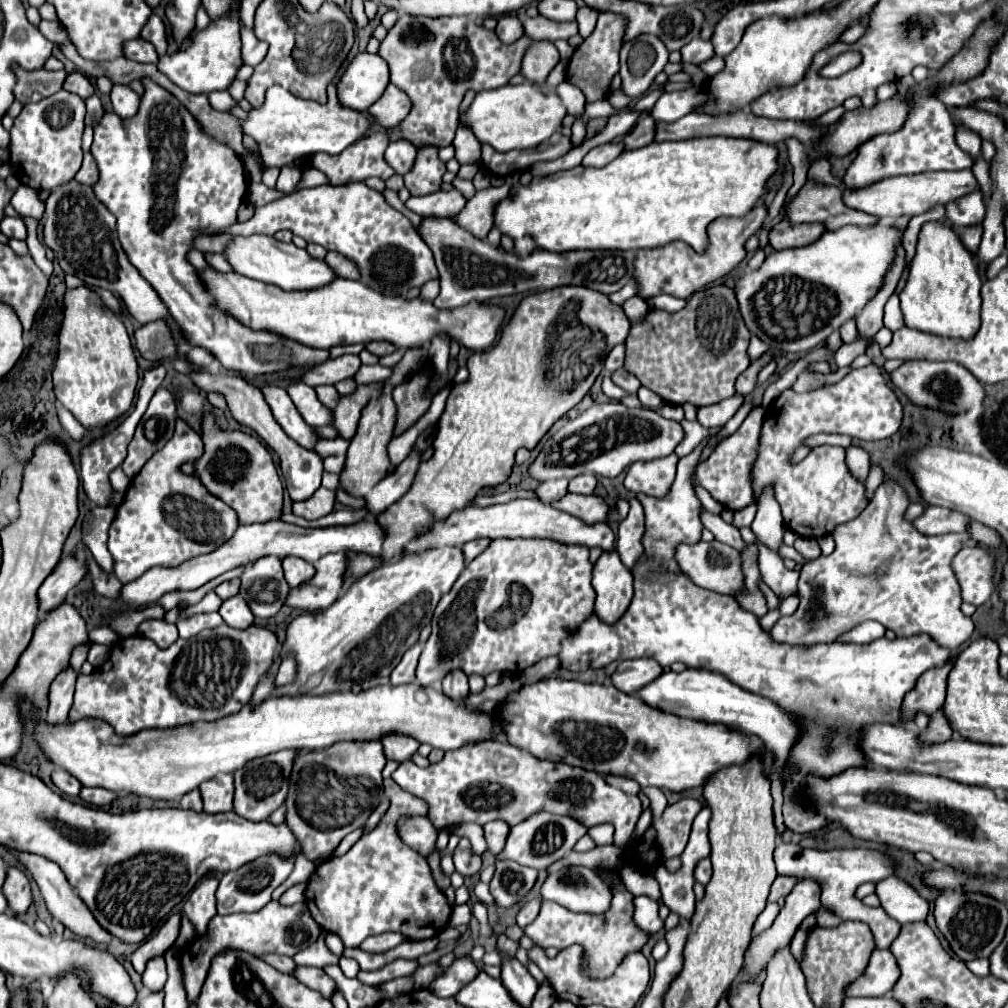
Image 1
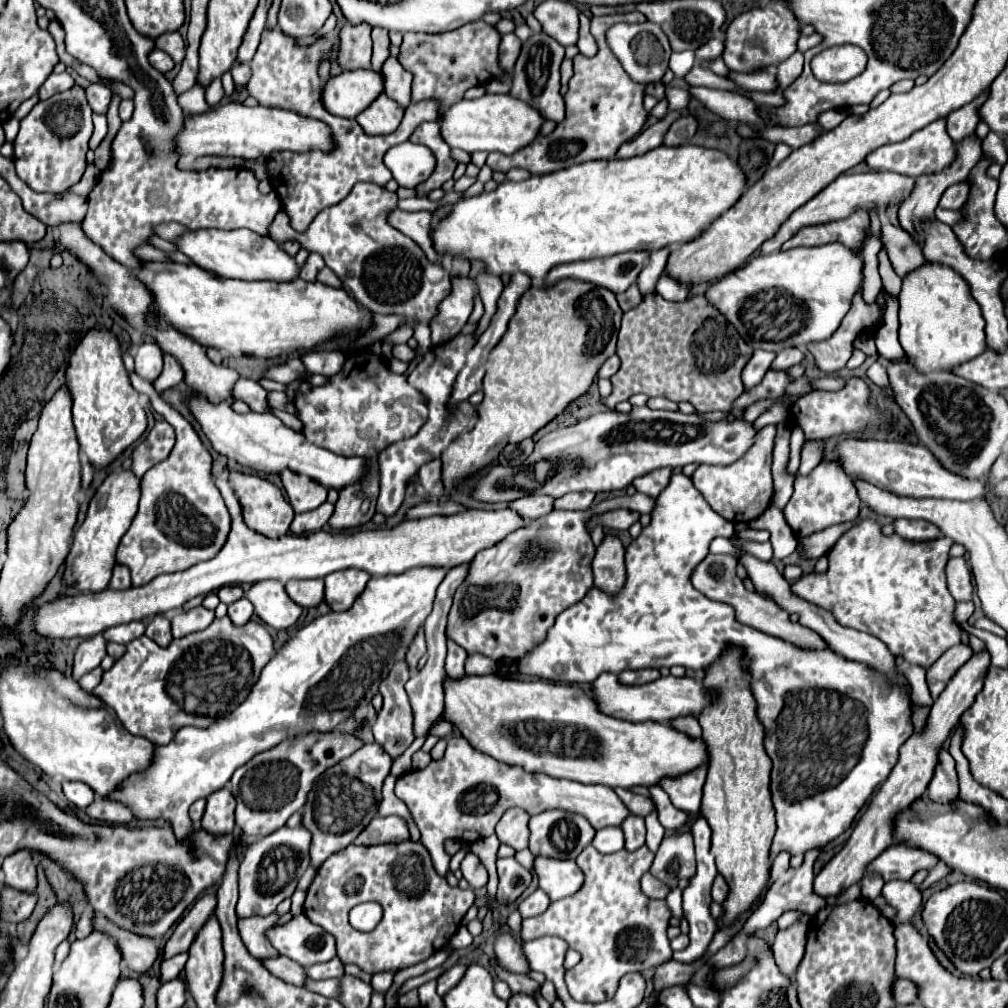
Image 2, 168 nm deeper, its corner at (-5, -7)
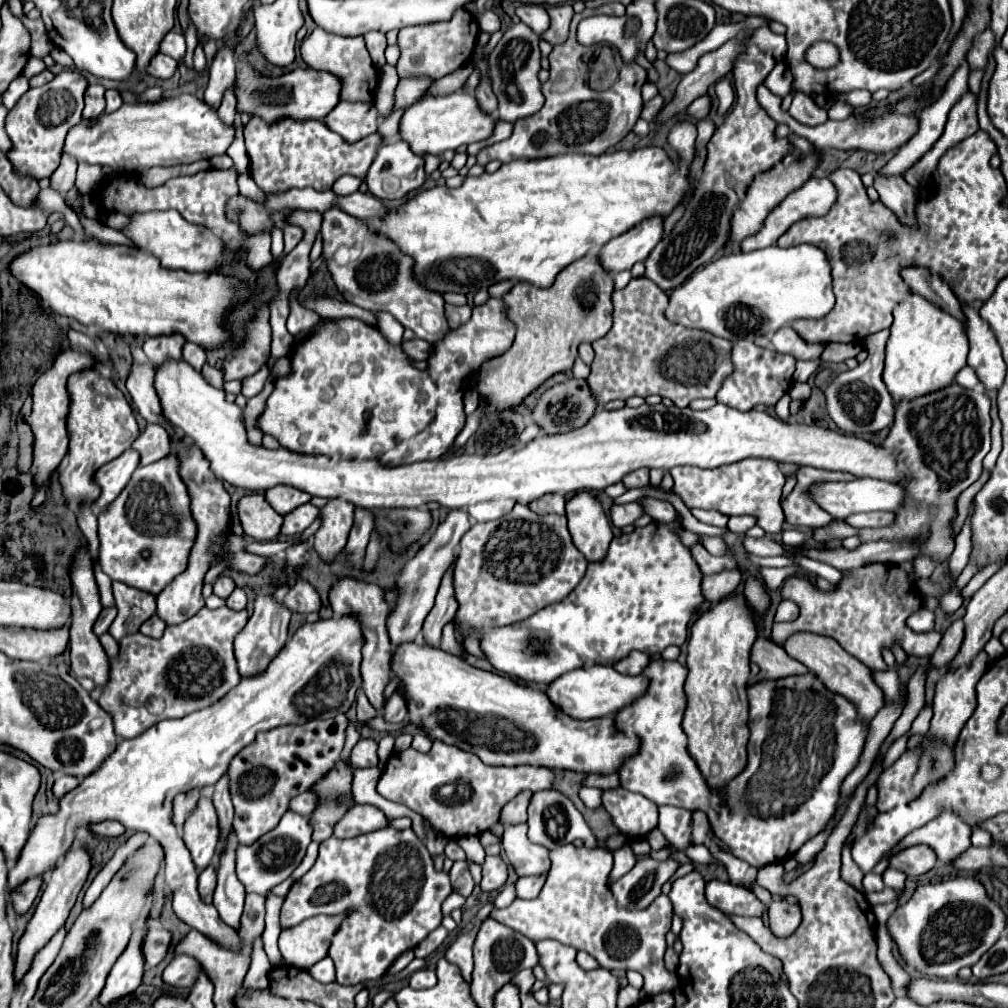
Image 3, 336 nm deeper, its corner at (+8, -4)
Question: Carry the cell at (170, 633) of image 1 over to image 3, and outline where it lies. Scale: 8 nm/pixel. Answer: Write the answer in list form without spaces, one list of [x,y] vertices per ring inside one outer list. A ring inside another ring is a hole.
[[[153,615],[153,617],[149,617],[149,619],[141,625],[139,631],[141,631],[143,635],[147,635],[147,637],[159,639],[159,637],[163,635],[163,631],[165,631],[165,623],[163,623],[157,615]]]

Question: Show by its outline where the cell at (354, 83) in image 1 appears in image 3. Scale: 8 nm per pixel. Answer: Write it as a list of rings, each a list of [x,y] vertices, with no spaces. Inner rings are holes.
[[[237,63],[237,111],[259,115],[265,121],[293,117],[293,119],[323,119],[341,101],[341,79],[327,71],[295,69],[275,79],[259,77],[247,63]]]

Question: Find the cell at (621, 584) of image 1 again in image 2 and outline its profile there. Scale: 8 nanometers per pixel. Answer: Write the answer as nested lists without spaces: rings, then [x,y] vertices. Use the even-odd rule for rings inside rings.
[[[604,534],[592,560],[594,586],[602,586],[606,592],[618,592],[626,580],[624,568],[624,544],[614,534]]]

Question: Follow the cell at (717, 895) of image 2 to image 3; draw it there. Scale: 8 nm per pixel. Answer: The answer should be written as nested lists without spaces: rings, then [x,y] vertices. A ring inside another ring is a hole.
[[[713,879],[705,885],[705,897],[719,911],[733,913],[733,915],[759,917],[765,909],[751,891],[719,879]]]

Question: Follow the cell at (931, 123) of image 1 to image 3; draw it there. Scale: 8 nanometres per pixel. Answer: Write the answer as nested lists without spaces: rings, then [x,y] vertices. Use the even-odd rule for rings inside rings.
[[[851,115],[845,121],[827,121],[827,123],[817,125],[817,127],[807,127],[807,125],[801,125],[797,121],[791,123],[789,119],[785,119],[785,125],[793,133],[805,137],[815,147],[845,149],[845,151],[857,149],[857,151],[867,151],[867,153],[889,153],[889,151],[901,149],[915,135],[919,121],[915,117],[907,117],[907,115],[883,115],[883,117],[873,119],[873,121],[861,121],[855,115]]]

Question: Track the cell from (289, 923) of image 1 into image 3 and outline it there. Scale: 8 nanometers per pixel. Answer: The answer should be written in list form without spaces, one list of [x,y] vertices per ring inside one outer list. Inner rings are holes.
[[[311,917],[297,927],[283,929],[279,935],[279,951],[287,965],[307,969],[327,955],[331,937],[341,917]]]

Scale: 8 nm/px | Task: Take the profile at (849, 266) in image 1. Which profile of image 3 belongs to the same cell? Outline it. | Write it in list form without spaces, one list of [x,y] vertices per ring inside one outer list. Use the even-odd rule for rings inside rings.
[[[803,243],[789,249],[781,249],[777,245],[771,245],[751,253],[723,255],[707,263],[703,269],[693,273],[681,287],[677,287],[671,293],[667,319],[683,323],[687,327],[711,331],[713,335],[725,337],[735,343],[737,339],[753,341],[755,337],[761,335],[767,335],[767,339],[771,339],[775,331],[791,325],[797,319],[825,317],[833,305],[835,305],[835,295],[831,291],[831,267],[827,255],[819,247]]]

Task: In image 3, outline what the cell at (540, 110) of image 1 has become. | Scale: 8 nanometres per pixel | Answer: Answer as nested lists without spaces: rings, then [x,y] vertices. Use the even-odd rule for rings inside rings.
[[[455,91],[447,97],[423,97],[421,101],[407,107],[399,123],[401,127],[399,131],[401,131],[401,139],[407,141],[417,155],[425,155],[425,153],[441,155],[447,149],[457,149],[461,145],[489,139],[493,135],[495,123],[497,117],[481,111],[475,95]]]

